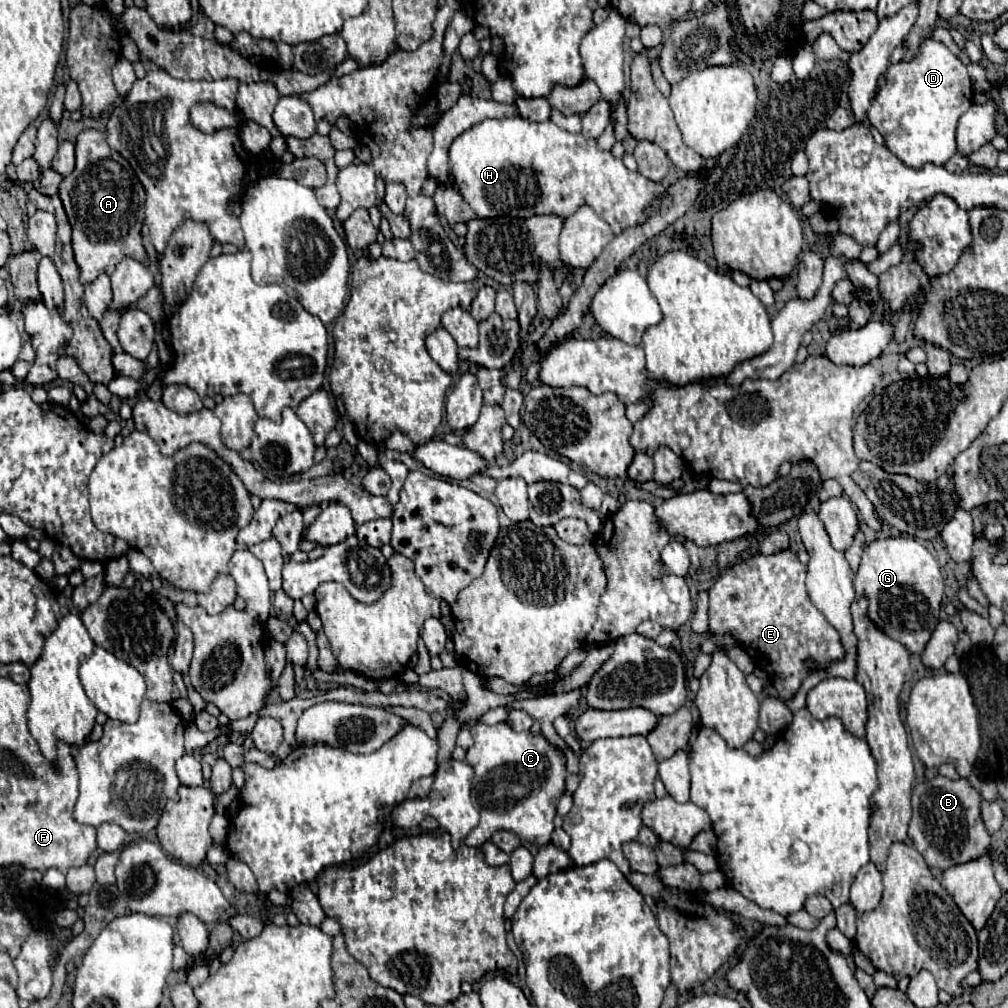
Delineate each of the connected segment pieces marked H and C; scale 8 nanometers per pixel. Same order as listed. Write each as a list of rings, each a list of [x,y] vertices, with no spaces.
[[[519,115],[485,119],[455,137],[449,147],[449,165],[461,195],[477,217],[509,215],[529,219],[533,215],[557,215],[567,219],[581,205],[589,205],[605,223],[611,225],[613,233],[619,235],[625,227],[645,221],[645,207],[653,201],[653,197],[665,195],[665,187],[661,183],[649,181],[641,173],[631,173],[621,159],[611,155],[611,151],[599,151],[595,139],[585,139],[581,133],[569,133],[553,121],[533,123]]]
[[[505,721],[497,725],[481,725],[475,723],[471,725],[471,735],[475,739],[475,745],[467,751],[467,763],[475,769],[473,777],[473,789],[471,789],[471,799],[475,809],[481,813],[479,825],[467,835],[465,843],[469,847],[481,847],[485,841],[491,839],[491,835],[499,829],[513,831],[519,839],[521,845],[527,847],[533,855],[541,845],[551,843],[551,833],[553,833],[553,817],[557,813],[557,803],[551,803],[559,799],[565,791],[565,779],[569,777],[567,765],[565,765],[565,753],[557,749],[543,733],[533,735],[531,731],[513,731]]]

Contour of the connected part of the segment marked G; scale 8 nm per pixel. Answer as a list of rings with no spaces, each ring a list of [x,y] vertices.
[[[887,537],[867,543],[857,577],[853,579],[857,597],[869,597],[869,617],[889,637],[907,647],[909,653],[921,653],[939,623],[943,577],[935,557],[911,537]]]

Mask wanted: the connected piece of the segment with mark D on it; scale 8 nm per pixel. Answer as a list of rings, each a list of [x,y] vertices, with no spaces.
[[[925,39],[917,57],[909,63],[895,63],[887,71],[887,83],[873,99],[869,107],[869,123],[883,135],[887,149],[897,155],[907,167],[919,169],[925,163],[943,165],[955,155],[955,127],[959,117],[973,105],[973,85],[967,67],[941,43],[935,39]]]

